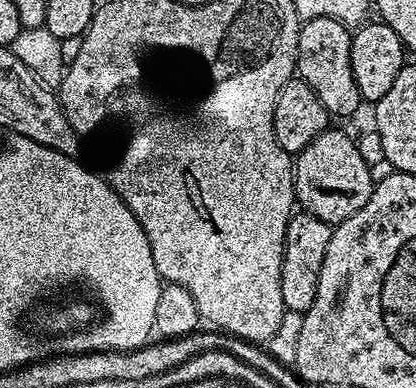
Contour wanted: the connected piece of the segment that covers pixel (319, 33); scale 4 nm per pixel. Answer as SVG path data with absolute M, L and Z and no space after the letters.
M311 18L304 21L299 30L296 75L315 90L315 98L323 102L333 118L353 116L363 104L359 86L355 86L355 74L351 74L352 41L353 32L335 18Z

